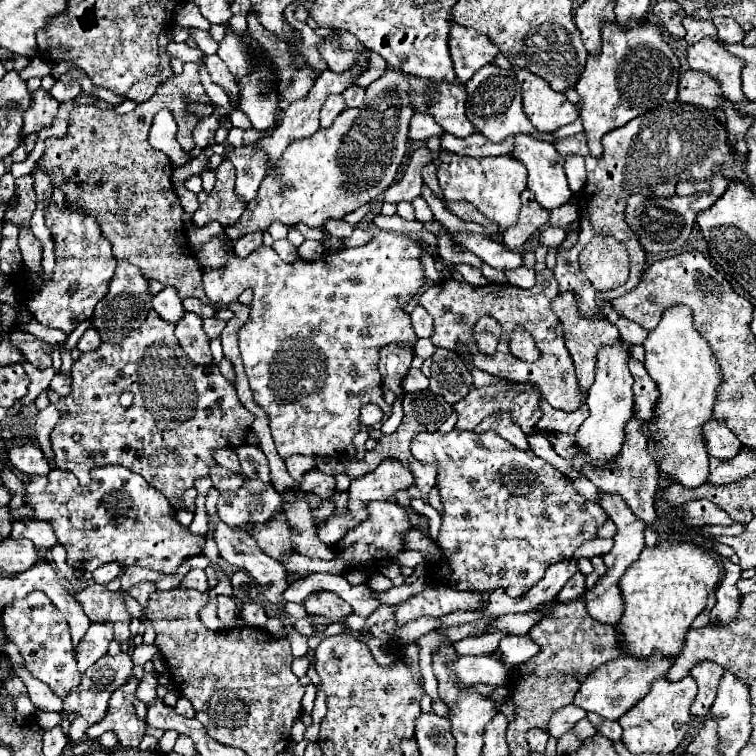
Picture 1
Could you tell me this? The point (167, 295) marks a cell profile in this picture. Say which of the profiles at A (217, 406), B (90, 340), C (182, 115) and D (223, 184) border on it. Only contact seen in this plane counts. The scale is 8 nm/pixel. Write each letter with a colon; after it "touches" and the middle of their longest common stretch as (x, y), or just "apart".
A: touches (161, 317)
B: apart
C: touches (176, 291)
D: apart

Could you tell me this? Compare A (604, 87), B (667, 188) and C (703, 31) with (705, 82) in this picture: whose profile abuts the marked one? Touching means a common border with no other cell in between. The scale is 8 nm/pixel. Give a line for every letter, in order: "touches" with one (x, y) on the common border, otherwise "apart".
A: touches (677, 86)
B: touches (695, 105)
C: apart

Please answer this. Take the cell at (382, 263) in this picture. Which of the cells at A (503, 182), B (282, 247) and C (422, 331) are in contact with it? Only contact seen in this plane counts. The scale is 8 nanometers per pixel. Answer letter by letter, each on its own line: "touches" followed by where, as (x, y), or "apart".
A: apart
B: touches (281, 258)
C: touches (412, 327)

